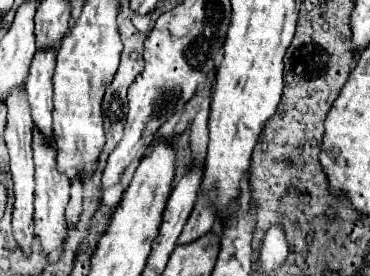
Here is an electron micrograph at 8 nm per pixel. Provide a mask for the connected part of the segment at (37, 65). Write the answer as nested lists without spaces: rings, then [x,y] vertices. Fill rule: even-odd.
[[[55,50],[37,52],[31,62],[29,78],[25,82],[33,124],[43,134],[45,144],[53,140],[53,128],[51,128],[53,72],[55,72]]]

